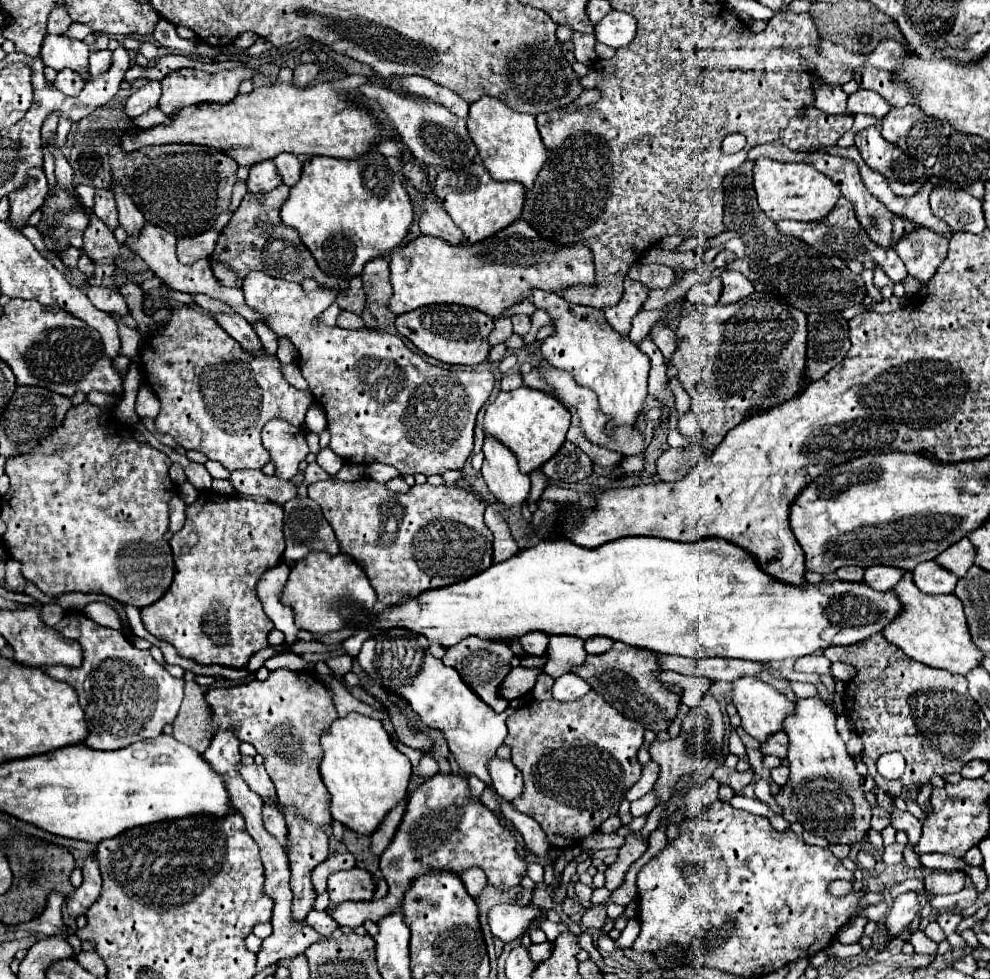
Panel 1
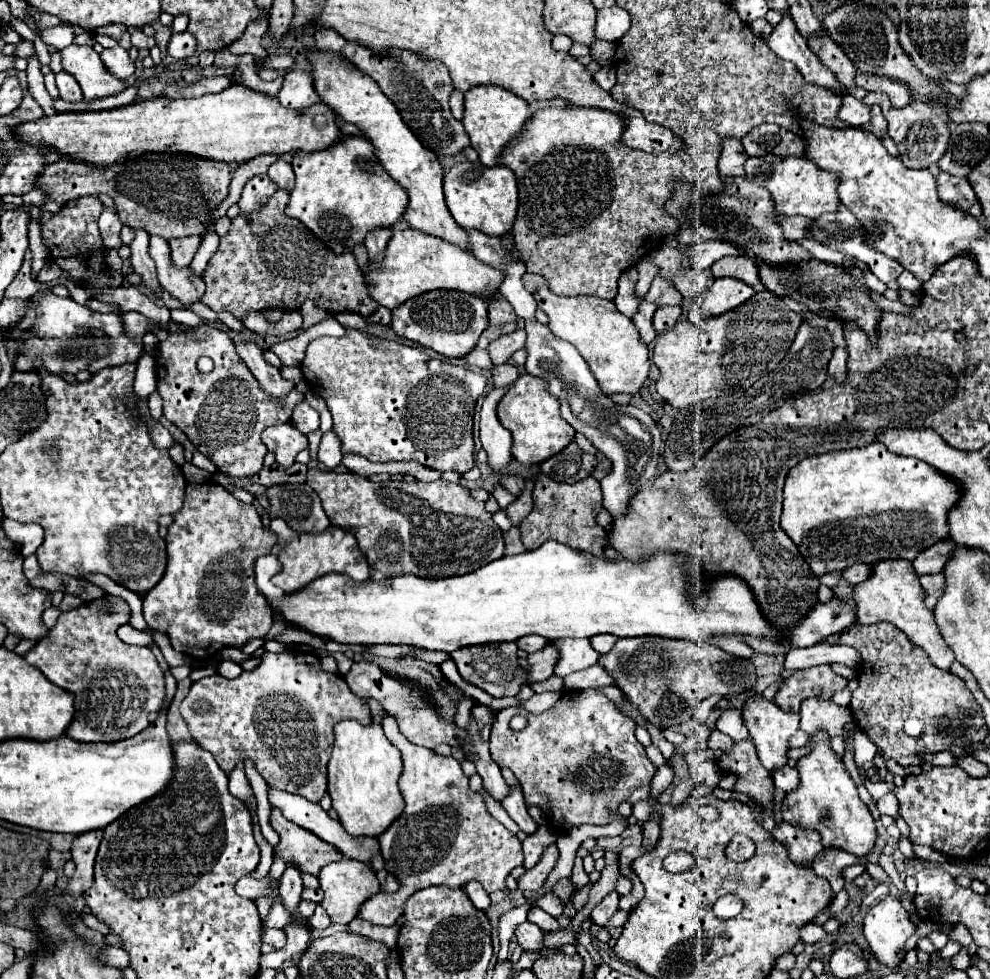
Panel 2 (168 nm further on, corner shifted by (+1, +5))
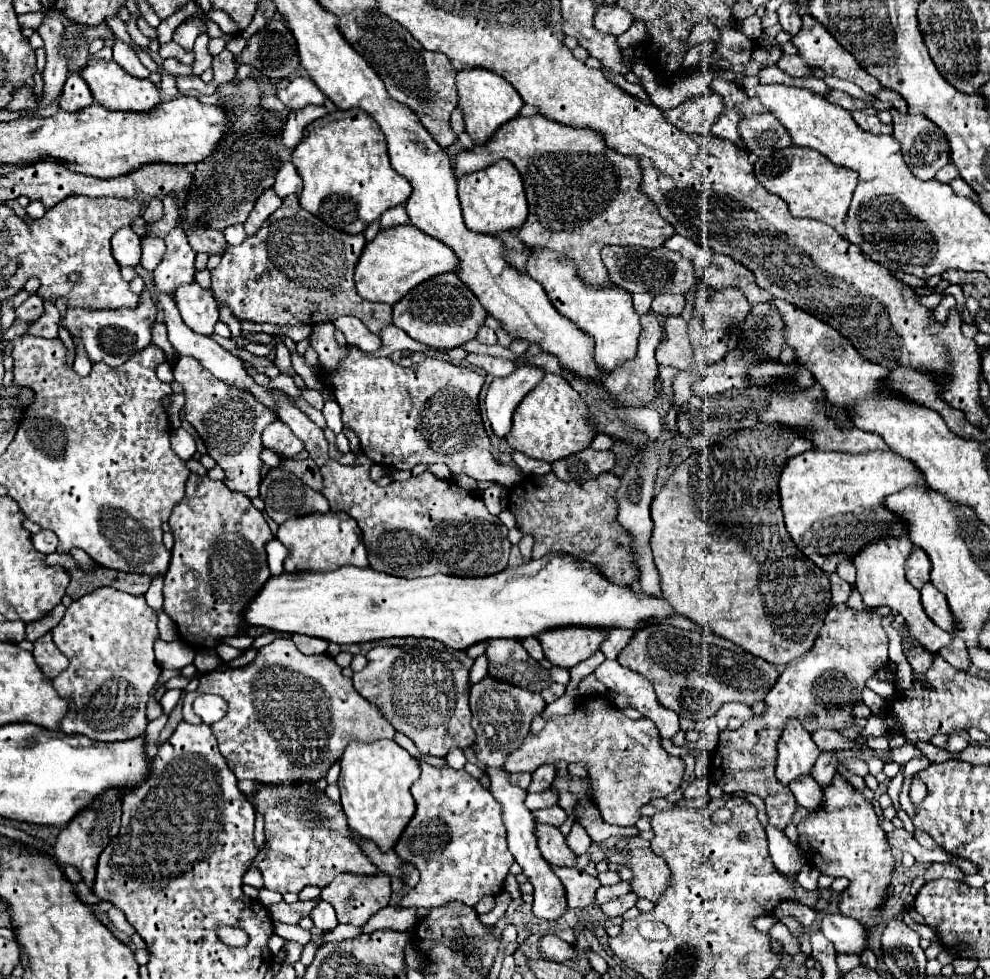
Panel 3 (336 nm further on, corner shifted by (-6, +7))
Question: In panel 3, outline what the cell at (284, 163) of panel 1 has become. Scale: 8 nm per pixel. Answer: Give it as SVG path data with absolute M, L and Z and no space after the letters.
M286 161L282 163L282 167L278 169L278 175L276 175L276 183L274 183L274 191L280 195L280 197L288 197L292 193L300 193L302 191L302 177L298 175L296 167Z

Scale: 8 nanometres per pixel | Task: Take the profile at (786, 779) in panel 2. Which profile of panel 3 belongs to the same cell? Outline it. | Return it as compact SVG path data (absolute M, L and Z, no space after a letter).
M800 777L796 781L790 781L788 787L802 807L806 807L808 811L816 811L816 807L822 801L822 791L812 777Z

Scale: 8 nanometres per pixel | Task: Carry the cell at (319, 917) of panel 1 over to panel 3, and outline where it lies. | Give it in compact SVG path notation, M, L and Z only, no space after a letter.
M320 901L314 907L314 911L310 913L310 917L314 921L314 927L318 927L320 931L332 931L338 925L334 907L330 907L330 903L326 903L326 901Z

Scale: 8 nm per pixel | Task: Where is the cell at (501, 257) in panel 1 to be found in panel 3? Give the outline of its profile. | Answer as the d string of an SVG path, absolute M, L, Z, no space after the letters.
M398 225L394 229L380 231L376 239L364 247L354 273L354 281L362 299L396 305L412 287L432 279L434 275L456 273L458 267L458 255L446 247L446 243L434 237L426 237L424 231L414 225Z

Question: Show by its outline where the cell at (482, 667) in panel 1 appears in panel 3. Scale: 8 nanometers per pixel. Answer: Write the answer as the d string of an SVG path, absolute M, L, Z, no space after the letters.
M488 641L484 655L488 657L488 675L494 679L502 679L510 685L536 693L552 683L550 671L546 673L538 661L530 659L520 641Z

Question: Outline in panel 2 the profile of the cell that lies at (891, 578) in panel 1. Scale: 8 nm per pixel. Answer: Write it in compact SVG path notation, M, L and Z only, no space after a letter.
M851 565L851 567L843 569L843 579L847 579L853 585L857 581L865 581L867 575L871 575L871 567L869 565Z

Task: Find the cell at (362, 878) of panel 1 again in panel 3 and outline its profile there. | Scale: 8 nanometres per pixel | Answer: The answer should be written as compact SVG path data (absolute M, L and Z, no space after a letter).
M342 873L342 875L336 875L334 881L322 889L320 897L336 909L338 923L350 923L350 925L362 927L376 911L388 905L390 893L392 893L392 887L390 887L390 877L386 873L378 873L378 875Z

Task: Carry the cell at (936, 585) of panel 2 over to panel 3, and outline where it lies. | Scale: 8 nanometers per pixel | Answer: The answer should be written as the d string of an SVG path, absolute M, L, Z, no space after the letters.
M926 583L922 589L922 605L924 605L924 611L928 613L928 617L938 625L942 627L944 631L954 631L954 623L952 623L952 613L948 609L948 603L946 603L946 597L934 587L934 583Z

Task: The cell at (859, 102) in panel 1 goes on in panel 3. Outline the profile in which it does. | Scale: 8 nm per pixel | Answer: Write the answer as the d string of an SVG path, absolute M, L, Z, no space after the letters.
M852 111L852 117L856 119L856 123L862 127L862 129L866 129L866 131L872 131L872 133L892 133L892 127L888 127L888 125L884 125L876 115L864 115L864 113L856 113L856 111Z

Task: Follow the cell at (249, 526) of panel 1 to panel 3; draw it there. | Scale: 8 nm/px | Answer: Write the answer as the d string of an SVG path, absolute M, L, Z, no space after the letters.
M190 475L186 481L186 495L174 507L168 523L172 525L174 547L162 589L164 611L176 623L180 639L194 651L216 649L224 637L240 635L246 629L244 609L270 579L264 547L274 539L274 535L264 519L264 513L258 511L250 499L246 499L240 491L230 491L222 481L212 481L210 477L200 475Z

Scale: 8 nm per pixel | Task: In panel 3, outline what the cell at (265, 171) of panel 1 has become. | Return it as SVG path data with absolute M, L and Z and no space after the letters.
M270 187L266 189L254 203L254 211L250 211L246 223L244 223L244 229L246 229L246 235L254 235L262 223L280 207L282 199L276 195L276 191Z

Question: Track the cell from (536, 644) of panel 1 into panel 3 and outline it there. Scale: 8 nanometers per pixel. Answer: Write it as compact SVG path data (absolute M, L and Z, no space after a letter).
M536 637L524 639L524 641L522 641L522 645L524 645L524 649L530 653L530 657L532 657L532 659L540 661L540 659L544 657L544 653L542 653L542 645L538 643L538 639L536 639Z

